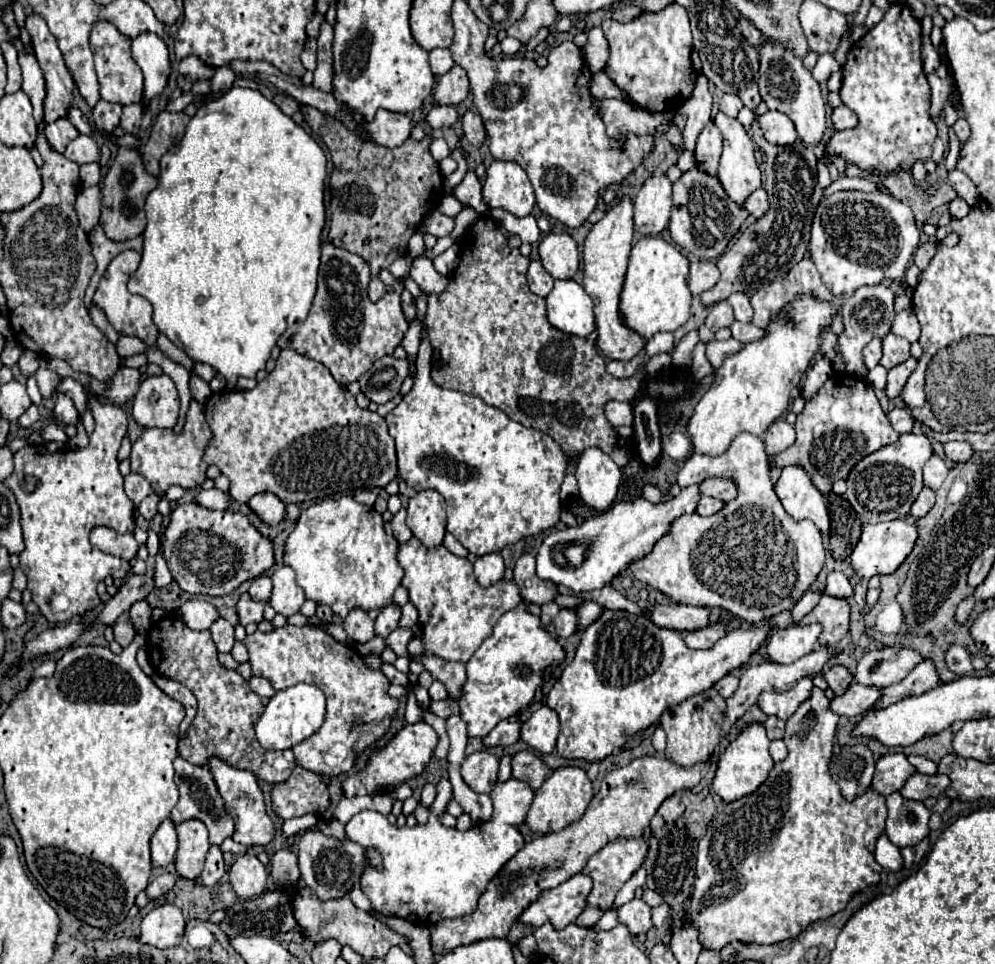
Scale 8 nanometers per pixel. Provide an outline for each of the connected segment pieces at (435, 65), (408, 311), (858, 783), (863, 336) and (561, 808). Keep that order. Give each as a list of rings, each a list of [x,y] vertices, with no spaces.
[[[434,48],[430,52],[430,68],[436,76],[446,74],[452,66],[454,66],[454,60],[452,60],[452,54],[448,48]]]
[[[404,288],[402,290],[402,310],[404,310],[404,316],[412,322],[416,318],[416,306],[414,306],[414,296]]]
[[[844,746],[840,748],[830,762],[830,774],[838,780],[842,796],[852,802],[862,796],[874,776],[874,756],[866,746]]]
[[[878,284],[878,286],[862,286],[848,300],[844,300],[840,312],[842,312],[842,320],[844,320],[846,330],[838,336],[838,348],[840,348],[840,354],[844,358],[846,372],[854,374],[854,378],[866,380],[868,370],[866,370],[866,366],[862,362],[862,348],[874,336],[886,336],[890,332],[892,320],[896,316],[896,312],[894,312],[894,294],[882,284]]]
[[[558,768],[536,792],[534,802],[526,816],[526,826],[536,834],[550,834],[564,830],[566,826],[570,826],[570,822],[578,822],[578,818],[582,818],[590,800],[592,800],[592,784],[586,772],[580,768]]]

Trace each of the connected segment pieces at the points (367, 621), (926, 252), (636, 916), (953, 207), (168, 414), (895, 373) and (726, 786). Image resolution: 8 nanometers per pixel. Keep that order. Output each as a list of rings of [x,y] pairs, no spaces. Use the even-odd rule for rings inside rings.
[[[354,608],[342,622],[342,628],[346,630],[348,638],[354,640],[356,644],[366,644],[372,640],[374,634],[374,620],[360,608]]]
[[[926,242],[926,244],[918,246],[918,250],[916,250],[916,254],[914,254],[914,264],[916,264],[920,270],[926,270],[928,264],[930,264],[930,260],[934,258],[934,254],[936,254],[936,246],[934,246],[932,242]]]
[[[630,900],[618,908],[618,922],[624,924],[630,934],[642,936],[652,928],[652,908],[644,900]]]
[[[956,198],[956,200],[950,202],[950,214],[954,218],[964,218],[966,214],[970,214],[970,210],[972,210],[972,206],[962,198]]]
[[[150,376],[140,384],[132,416],[142,428],[174,428],[180,400],[170,376]]]
[[[908,358],[906,362],[894,366],[892,370],[888,370],[888,382],[886,382],[886,396],[892,400],[896,396],[902,394],[902,388],[908,380],[908,376],[914,372],[916,368],[916,358]]]
[[[762,724],[746,726],[718,760],[718,770],[712,786],[714,794],[718,794],[724,802],[734,802],[734,798],[744,798],[746,794],[752,794],[754,790],[758,790],[758,786],[762,786],[762,782],[768,778],[768,772],[774,766],[774,760],[768,754],[768,746],[770,746],[770,740]]]

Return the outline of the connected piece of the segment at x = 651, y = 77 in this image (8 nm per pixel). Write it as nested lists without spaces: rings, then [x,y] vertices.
[[[674,2],[656,14],[642,12],[626,24],[610,18],[602,22],[602,30],[610,44],[606,74],[628,96],[632,106],[648,112],[666,112],[692,94],[696,82],[690,62],[692,34],[688,14],[682,6]]]

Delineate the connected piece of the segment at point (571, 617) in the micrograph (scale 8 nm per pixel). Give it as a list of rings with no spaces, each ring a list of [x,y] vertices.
[[[564,608],[554,618],[554,628],[556,628],[556,636],[568,638],[578,630],[578,616],[574,612],[570,612],[568,608]]]

